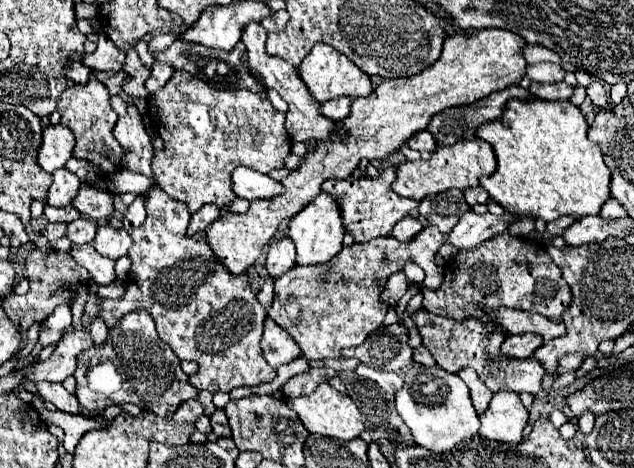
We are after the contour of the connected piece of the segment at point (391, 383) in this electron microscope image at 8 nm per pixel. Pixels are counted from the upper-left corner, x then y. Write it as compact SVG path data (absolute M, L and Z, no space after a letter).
M360 364L356 370L354 370L358 376L362 376L362 378L366 378L366 380L372 380L372 382L376 382L376 384L380 384L380 388L384 390L384 392L388 392L388 394L394 394L396 390L400 390L402 388L402 378L398 376L398 374L394 374L394 372L380 372L380 370L372 370L372 368L368 368L368 366L364 366L364 364Z

